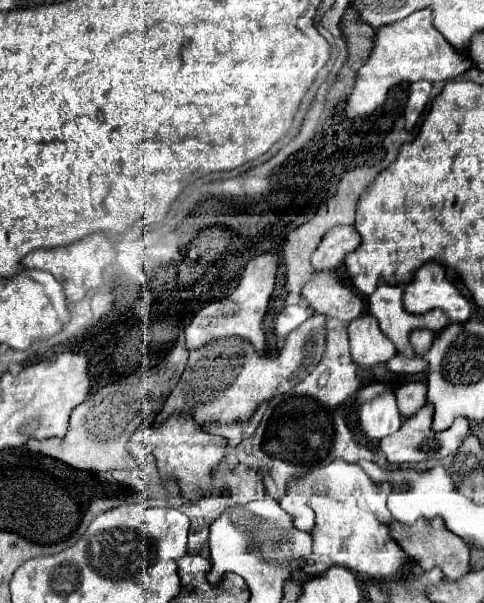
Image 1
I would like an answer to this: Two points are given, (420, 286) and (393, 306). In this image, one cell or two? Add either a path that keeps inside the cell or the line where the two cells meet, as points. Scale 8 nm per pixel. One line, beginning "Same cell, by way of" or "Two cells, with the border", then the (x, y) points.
Two cells, with the border (403, 287), (403, 305), (409, 313), (422, 315), (423, 313), (440, 309), (449, 318), (450, 323)

